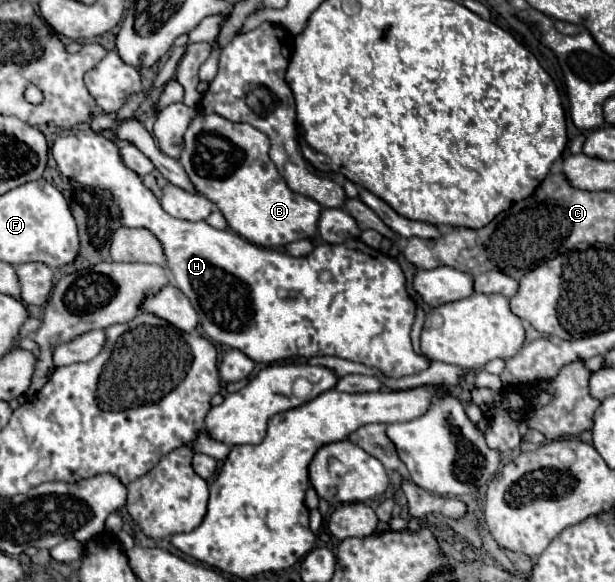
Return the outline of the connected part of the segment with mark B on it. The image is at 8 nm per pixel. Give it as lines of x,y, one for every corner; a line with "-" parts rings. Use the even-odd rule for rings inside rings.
197,115
185,133
185,147
179,163
187,171
197,191
205,195
209,201
213,201
225,215
229,227
247,241
259,247
277,249
299,239
311,239
317,233
321,205
315,199
299,195
287,187
285,179
279,175
279,171
269,159
269,137
253,125
231,123
217,115

